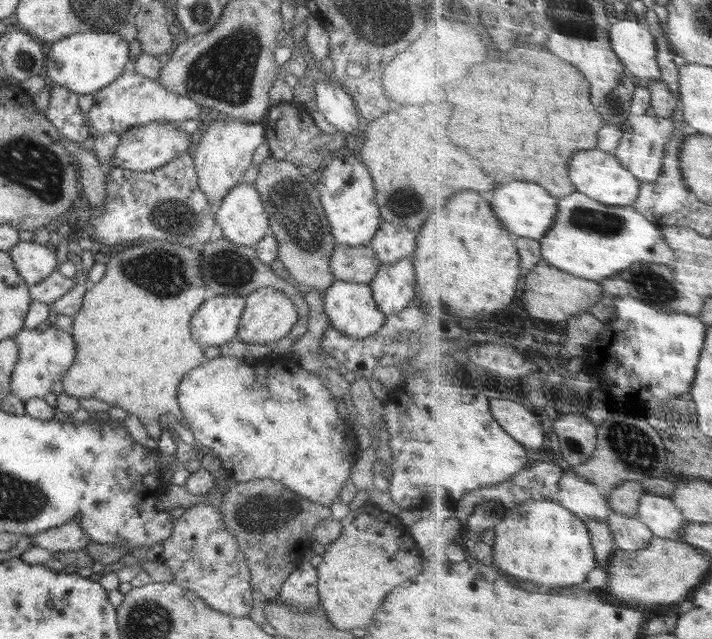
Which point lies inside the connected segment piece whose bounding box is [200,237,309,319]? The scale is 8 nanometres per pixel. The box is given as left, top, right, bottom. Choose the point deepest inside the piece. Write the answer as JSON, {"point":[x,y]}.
{"point":[226,268]}

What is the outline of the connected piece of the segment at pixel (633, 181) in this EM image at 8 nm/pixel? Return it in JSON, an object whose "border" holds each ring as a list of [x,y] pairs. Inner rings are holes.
{"border":[[[599,146],[592,150],[586,150],[586,152],[578,152],[578,156],[574,156],[570,168],[572,170],[570,170],[569,176],[574,178],[573,182],[576,184],[577,190],[606,204],[634,205],[640,198],[643,187],[646,186],[615,153],[606,152]]]}

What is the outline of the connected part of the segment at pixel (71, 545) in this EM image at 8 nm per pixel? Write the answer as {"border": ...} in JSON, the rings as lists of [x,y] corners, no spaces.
{"border":[[[76,521],[50,528],[48,531],[38,534],[28,535],[27,538],[31,540],[31,546],[45,548],[51,553],[84,549],[91,541]]]}

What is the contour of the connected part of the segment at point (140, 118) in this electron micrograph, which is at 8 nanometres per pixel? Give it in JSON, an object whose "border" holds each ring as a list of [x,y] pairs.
{"border":[[[132,69],[124,70],[114,82],[98,89],[93,94],[94,104],[86,114],[91,131],[104,135],[108,133],[124,133],[132,127],[140,127],[162,121],[179,123],[196,119],[203,114],[203,108],[187,96],[166,90],[158,80],[152,80],[138,74]]]}

